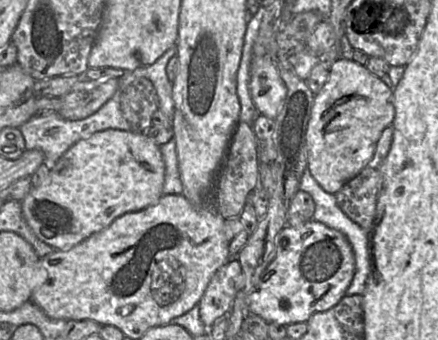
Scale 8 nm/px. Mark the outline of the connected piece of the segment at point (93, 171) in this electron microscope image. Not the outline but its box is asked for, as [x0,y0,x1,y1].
[21,129,165,250]

